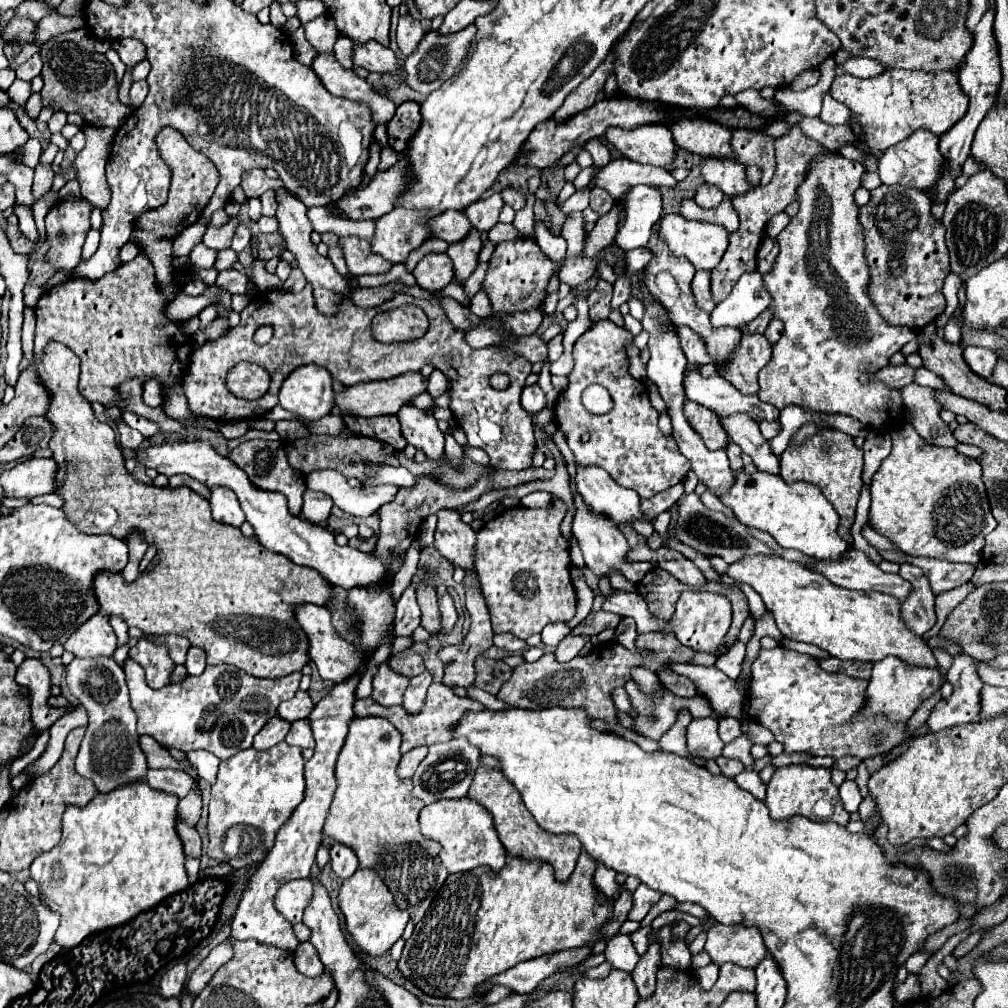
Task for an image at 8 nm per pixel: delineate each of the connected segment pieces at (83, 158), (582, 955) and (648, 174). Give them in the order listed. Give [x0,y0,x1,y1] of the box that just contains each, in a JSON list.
[[70,126,116,209],[476,947,590,997],[594,157,676,199]]

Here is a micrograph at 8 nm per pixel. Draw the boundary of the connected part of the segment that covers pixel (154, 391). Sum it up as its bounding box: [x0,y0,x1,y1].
[143,379,163,407]

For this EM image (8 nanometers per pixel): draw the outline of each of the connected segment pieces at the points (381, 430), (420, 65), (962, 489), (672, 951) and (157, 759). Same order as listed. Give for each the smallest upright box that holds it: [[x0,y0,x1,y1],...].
[[342,415,406,451],[406,25,476,95],[870,423,996,563],[656,925,692,971],[139,736,187,770]]

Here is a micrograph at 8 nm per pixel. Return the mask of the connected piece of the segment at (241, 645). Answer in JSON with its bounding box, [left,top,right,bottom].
[36,343,330,679]

